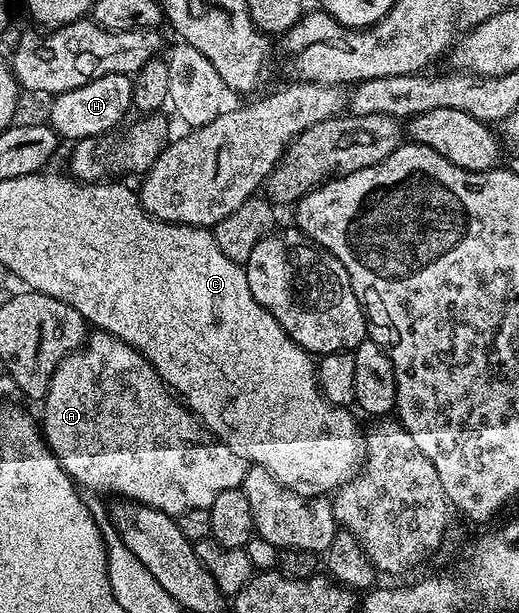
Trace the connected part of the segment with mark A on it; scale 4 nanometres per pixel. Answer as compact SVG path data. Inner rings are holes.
M104 330L88 333L86 342L69 356L65 356L65 360L61 360L61 364L57 364L57 372L53 372L53 376L49 380L49 388L47 395L42 400L41 409L43 409L41 433L47 447L54 452L55 459L61 464L66 474L70 475L72 481L82 487L84 491L94 492L100 496L115 494L111 496L140 502L149 508L157 508L161 512L177 516L181 512L189 512L189 508L210 508L213 500L217 500L217 496L221 496L221 492L238 490L245 480L248 463L244 462L241 456L237 456L237 452L233 452L233 448L229 448L214 434L207 431L206 426L179 401L172 391L167 389L159 373L149 364L149 360L145 360L145 356L141 352L137 352L132 346L125 344L117 336L107 334Z

